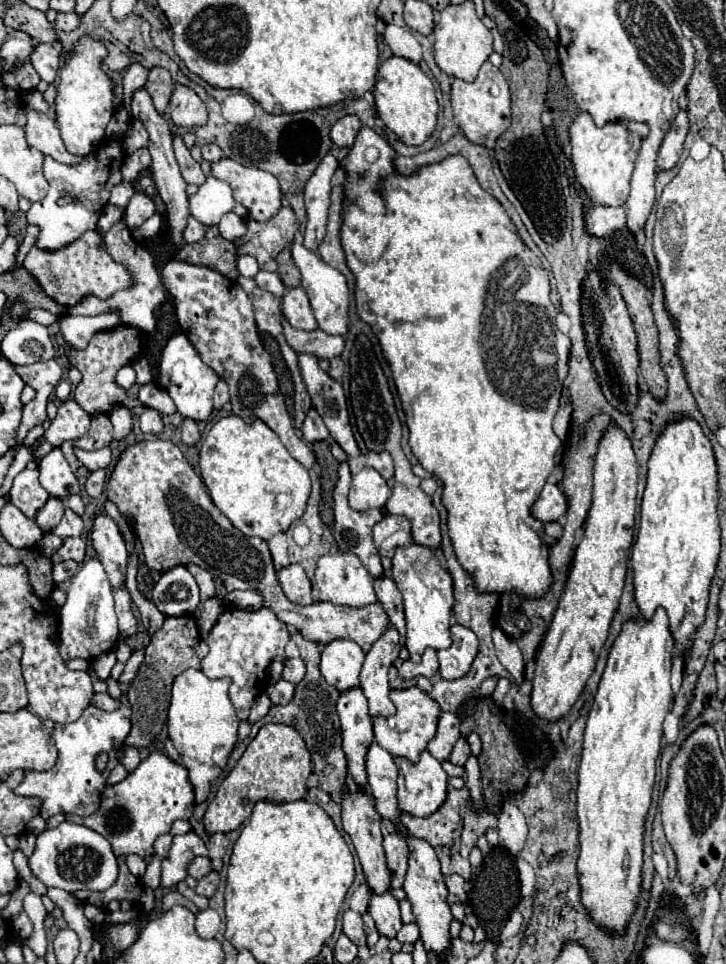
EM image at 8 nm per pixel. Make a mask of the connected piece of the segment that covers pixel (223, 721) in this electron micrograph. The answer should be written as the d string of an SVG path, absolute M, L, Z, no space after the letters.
M195 668L185 670L173 682L167 730L183 766L189 772L189 782L195 790L195 802L203 802L207 798L211 784L221 776L237 742L239 718L235 706L229 700L229 684L231 680L227 678L209 680L201 670Z

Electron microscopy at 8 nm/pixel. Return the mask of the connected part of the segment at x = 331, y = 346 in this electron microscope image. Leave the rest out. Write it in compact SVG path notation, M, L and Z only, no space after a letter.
M283 318L283 330L285 330L285 338L287 344L297 352L297 354L311 354L315 358L335 358L341 356L343 348L345 348L345 340L343 336L331 336L323 330L295 330L289 326L289 322Z

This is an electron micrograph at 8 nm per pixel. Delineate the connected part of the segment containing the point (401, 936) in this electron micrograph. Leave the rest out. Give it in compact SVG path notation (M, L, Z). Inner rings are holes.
M415 922L403 924L403 928L397 932L397 940L399 942L411 942L411 944L415 944L419 940L419 928L417 928L417 924Z

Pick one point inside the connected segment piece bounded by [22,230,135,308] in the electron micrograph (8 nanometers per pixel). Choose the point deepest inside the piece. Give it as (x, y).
(80, 269)

